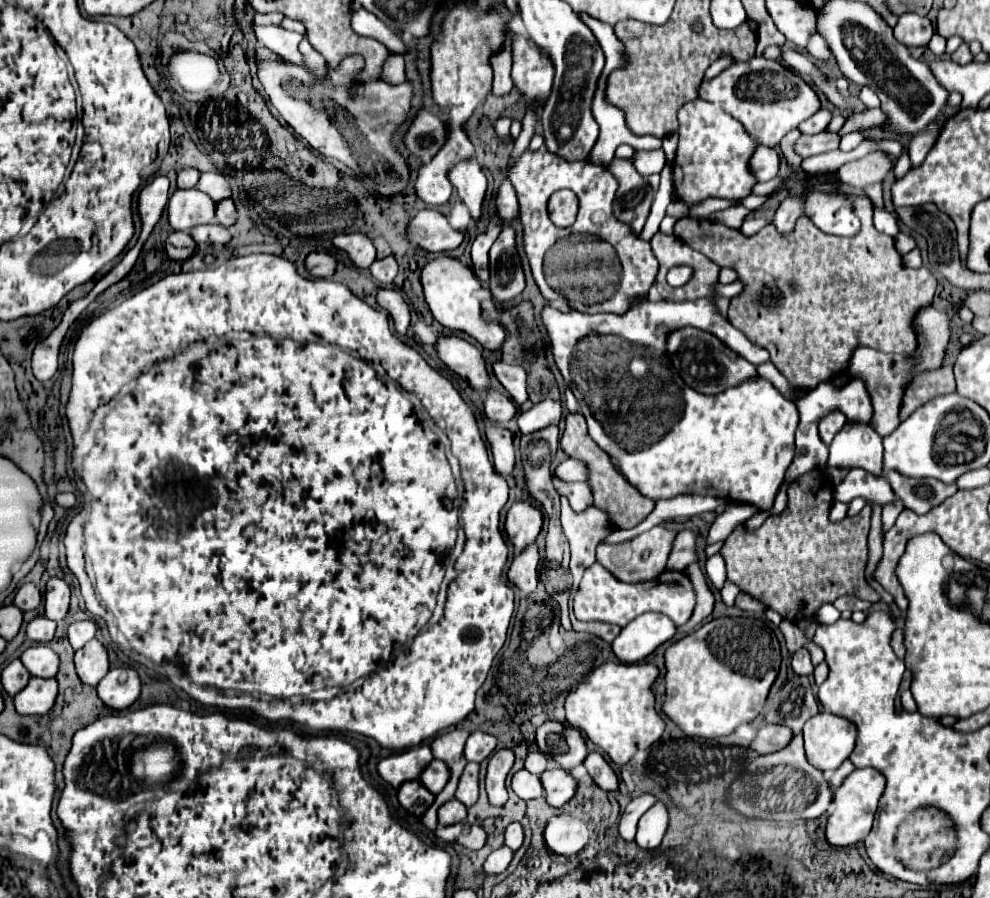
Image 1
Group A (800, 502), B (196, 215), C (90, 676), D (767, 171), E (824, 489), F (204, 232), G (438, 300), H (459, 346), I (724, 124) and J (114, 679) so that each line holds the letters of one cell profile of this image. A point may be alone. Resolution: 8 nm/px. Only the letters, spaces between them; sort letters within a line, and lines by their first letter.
A E
B
C
D
F
G
H
I
J

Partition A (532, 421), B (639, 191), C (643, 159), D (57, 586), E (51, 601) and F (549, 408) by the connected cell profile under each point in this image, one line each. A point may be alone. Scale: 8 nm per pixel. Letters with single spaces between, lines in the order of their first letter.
A F
B
C
D E

